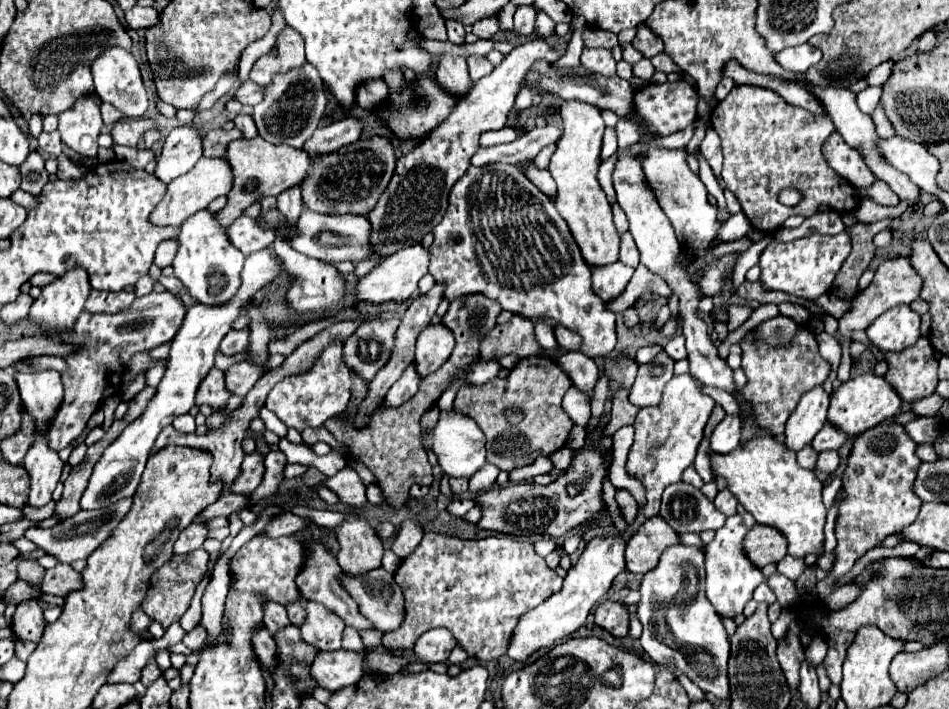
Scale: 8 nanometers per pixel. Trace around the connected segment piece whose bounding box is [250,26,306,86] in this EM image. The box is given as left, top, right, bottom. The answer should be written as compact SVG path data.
M286 26L278 34L274 48L256 60L250 80L264 86L270 82L270 78L274 78L274 74L284 74L294 68L302 68L304 64L306 58L302 50L302 36L294 28Z

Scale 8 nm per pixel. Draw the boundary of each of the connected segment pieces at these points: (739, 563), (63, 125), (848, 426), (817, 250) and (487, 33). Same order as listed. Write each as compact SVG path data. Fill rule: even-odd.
M750 512L734 514L726 518L726 526L722 530L716 530L714 540L706 546L706 596L716 608L718 614L734 618L736 614L742 614L746 602L752 598L754 588L764 582L764 576L758 568L752 566L750 558L746 558L742 540L748 534L748 530L754 526L754 516Z
M80 98L70 110L58 116L62 142L82 156L94 158L98 152L98 134L102 130L100 108L90 98Z
M860 374L852 378L850 382L842 384L830 398L830 410L828 410L828 422L836 424L850 436L872 428L892 416L898 414L902 404L902 398L894 388L890 388L890 382L886 382L886 376L876 376L876 374Z
M846 232L836 236L820 236L812 234L792 242L778 242L776 238L760 254L760 284L766 290L782 290L800 298L818 298L830 292L832 280L840 270L842 262L850 254L850 236Z
M494 16L494 18L484 18L484 20L476 22L476 24L472 26L472 32L474 32L478 38L482 38L482 40L492 38L492 36L498 32L498 22L496 22L496 16Z

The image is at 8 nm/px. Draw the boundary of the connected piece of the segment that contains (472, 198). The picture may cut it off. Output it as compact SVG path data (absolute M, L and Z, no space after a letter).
M470 166L470 170L454 184L454 190L450 190L450 206L442 222L434 228L430 254L430 274L436 278L436 282L446 282L444 296L448 300L482 292L500 302L504 310L532 318L550 318L568 330L574 330L582 338L578 352L586 354L588 358L608 356L614 350L616 314L606 308L606 302L598 298L598 294L594 294L590 268L586 266L566 220L558 214L554 202L520 172L520 166Z

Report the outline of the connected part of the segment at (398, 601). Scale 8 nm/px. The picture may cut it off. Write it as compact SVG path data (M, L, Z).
M384 568L368 572L364 578L342 576L342 586L356 600L360 612L382 632L396 630L404 622L404 598L392 574Z

